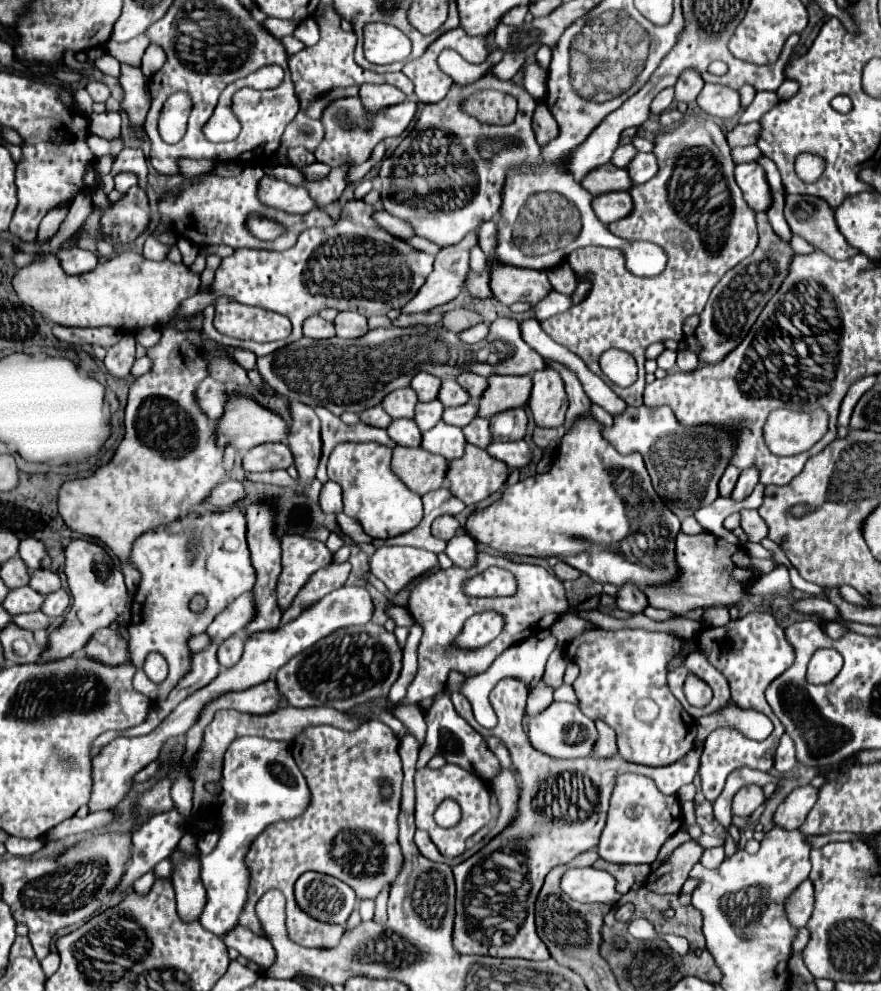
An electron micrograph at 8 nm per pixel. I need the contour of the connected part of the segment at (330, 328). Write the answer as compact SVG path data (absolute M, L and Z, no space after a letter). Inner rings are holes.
M310 316L304 320L304 328L302 328L306 338L332 338L334 332L334 324L326 322L318 316Z

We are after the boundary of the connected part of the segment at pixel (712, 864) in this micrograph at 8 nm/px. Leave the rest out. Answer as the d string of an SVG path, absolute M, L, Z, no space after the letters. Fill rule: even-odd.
M710 848L710 850L704 850L700 862L706 868L718 868L722 864L722 860L724 860L724 848Z

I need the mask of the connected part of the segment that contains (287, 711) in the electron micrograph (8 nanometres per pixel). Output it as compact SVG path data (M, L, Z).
M318 706L318 708L282 708L282 710L274 710L270 714L242 714L238 710L218 710L212 718L212 722L206 726L204 730L204 744L198 752L198 758L194 760L194 768L192 778L194 778L194 812L198 812L202 806L210 806L216 804L218 800L214 800L214 796L210 796L204 790L206 782L216 782L220 780L220 768L222 768L222 756L226 752L226 748L230 746L230 742L238 736L262 736L268 740L286 740L292 742L294 736L298 736L304 728L308 726L318 726L318 724L328 724L346 732L354 732L362 726L362 716L350 716L348 712L338 712L334 708L326 708L326 706Z

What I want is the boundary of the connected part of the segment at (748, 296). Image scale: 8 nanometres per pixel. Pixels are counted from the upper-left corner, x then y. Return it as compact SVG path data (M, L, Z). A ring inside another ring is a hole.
M756 214L756 222L760 234L756 250L746 260L742 260L742 264L732 268L730 274L720 280L720 284L716 284L704 312L700 314L700 324L696 328L696 338L700 342L700 364L722 362L744 340L766 302L776 294L782 280L786 278L790 256L794 256L792 248L786 242L778 240L778 236L774 236L766 214Z

